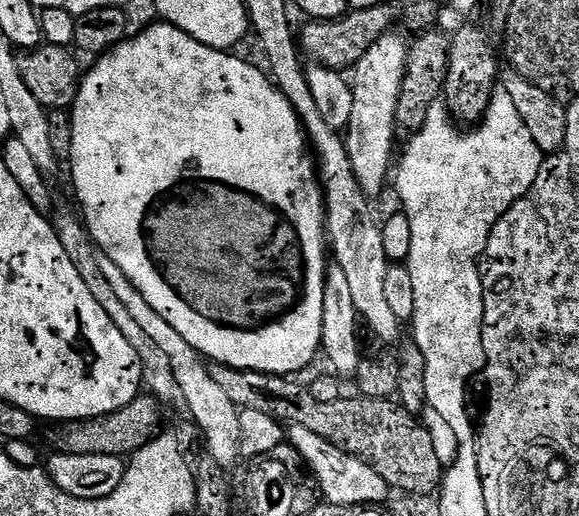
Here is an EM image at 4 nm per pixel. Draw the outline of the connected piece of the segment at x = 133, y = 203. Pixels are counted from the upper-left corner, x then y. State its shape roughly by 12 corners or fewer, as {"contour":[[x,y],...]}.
{"contour":[[159,20],[94,59],[94,245],[204,359],[298,375],[327,220],[293,104]]}

